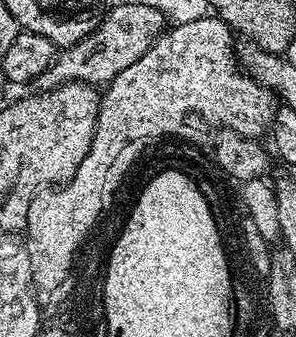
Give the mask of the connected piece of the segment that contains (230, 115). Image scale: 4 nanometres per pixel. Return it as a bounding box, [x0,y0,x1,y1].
[23,16,279,312]

